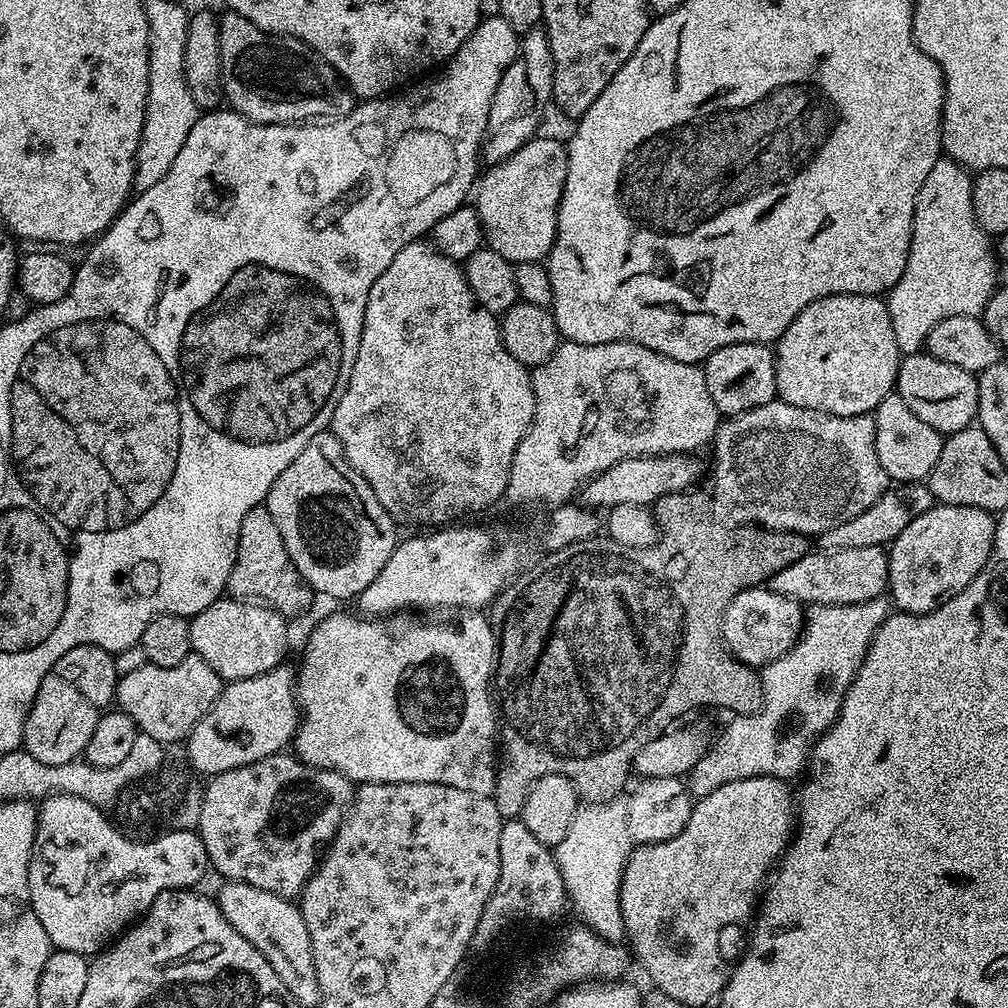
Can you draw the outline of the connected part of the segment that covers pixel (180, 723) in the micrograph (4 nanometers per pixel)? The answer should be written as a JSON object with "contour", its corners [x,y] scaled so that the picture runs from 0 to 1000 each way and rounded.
{"contour":[[[196,650],[181,653],[177,661],[142,659],[137,665],[120,671],[115,679],[114,697],[118,705],[133,712],[139,726],[149,728],[158,738],[170,740],[186,735],[196,716],[218,690],[218,670]]]}

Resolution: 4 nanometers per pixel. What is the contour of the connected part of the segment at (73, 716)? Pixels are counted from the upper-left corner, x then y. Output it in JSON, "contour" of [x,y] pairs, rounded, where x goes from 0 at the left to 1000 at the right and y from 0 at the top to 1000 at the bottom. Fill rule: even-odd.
{"contour":[[[55,669],[46,670],[42,673],[42,681],[38,681],[38,688],[34,688],[34,696],[26,708],[23,745],[38,752],[38,756],[46,756],[46,760],[62,760],[62,756],[80,753],[100,709],[100,703],[94,702],[89,692],[85,692],[78,685],[73,685],[69,677],[58,673]]]}

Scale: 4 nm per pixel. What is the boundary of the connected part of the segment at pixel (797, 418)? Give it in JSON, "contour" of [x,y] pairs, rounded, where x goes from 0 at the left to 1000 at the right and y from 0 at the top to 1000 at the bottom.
{"contour":[[[771,395],[751,405],[740,407],[735,413],[723,413],[715,416],[708,434],[709,440],[710,457],[704,460],[704,472],[706,468],[704,491],[712,505],[713,515],[723,522],[753,522],[767,524],[773,528],[791,528],[803,534],[810,534],[813,529],[823,526],[823,522],[831,522],[831,518],[843,518],[843,514],[847,514],[847,510],[855,510],[855,506],[867,502],[867,498],[871,498],[871,494],[875,494],[875,490],[883,483],[879,466],[875,466],[875,458],[871,458],[869,419],[864,412],[824,413],[821,409],[809,409],[800,407],[796,403],[784,403],[784,399]]]}

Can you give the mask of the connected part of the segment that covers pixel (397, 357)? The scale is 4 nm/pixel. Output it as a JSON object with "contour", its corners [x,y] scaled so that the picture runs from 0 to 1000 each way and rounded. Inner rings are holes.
{"contour":[[[425,240],[405,242],[399,248],[395,248],[395,252],[391,252],[391,260],[387,260],[387,264],[379,268],[375,280],[367,284],[367,292],[363,296],[359,335],[355,339],[355,351],[351,355],[351,367],[347,367],[347,379],[343,379],[343,387],[335,403],[331,403],[327,422],[327,427],[335,435],[335,438],[339,438],[339,446],[347,462],[351,462],[351,466],[355,466],[359,474],[363,474],[367,486],[371,486],[371,494],[379,498],[383,510],[387,510],[387,514],[397,522],[401,520],[444,522],[457,514],[464,514],[487,505],[487,500],[504,487],[506,462],[510,458],[510,450],[514,446],[516,436],[528,422],[531,410],[532,396],[528,386],[527,368],[522,367],[520,361],[514,359],[514,355],[509,355],[506,347],[502,347],[496,334],[495,316],[472,299],[467,284],[460,277],[459,265],[446,255],[439,254]]]}

